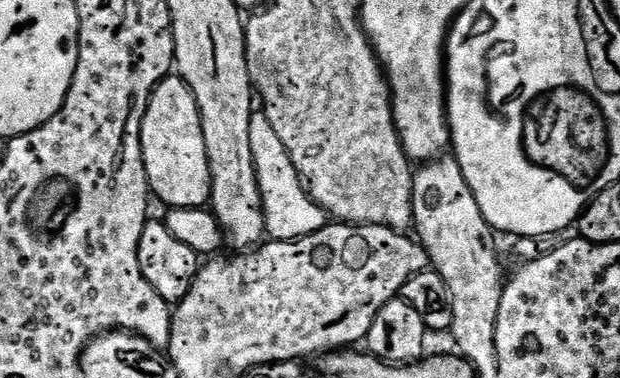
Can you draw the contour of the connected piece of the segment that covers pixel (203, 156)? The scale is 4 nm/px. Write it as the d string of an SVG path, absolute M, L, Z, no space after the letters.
M179 77L164 79L149 98L141 130L143 161L149 189L166 204L166 208L205 207L210 202L211 173L199 105L191 89Z

